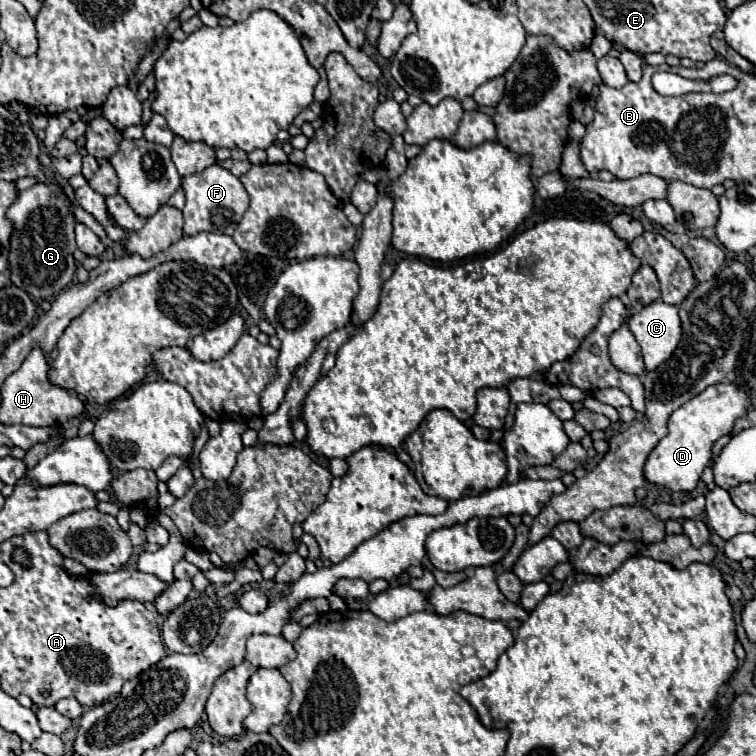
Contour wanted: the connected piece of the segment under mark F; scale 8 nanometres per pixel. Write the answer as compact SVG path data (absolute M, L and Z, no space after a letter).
M219 164L209 166L201 174L191 174L189 178L183 178L183 190L187 196L183 208L183 216L185 216L183 234L187 236L193 236L203 230L231 236L237 224L241 222L245 210L249 208L249 194L245 186L241 186L241 180Z

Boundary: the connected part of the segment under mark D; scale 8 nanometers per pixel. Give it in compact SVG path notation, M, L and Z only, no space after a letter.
M715 384L709 386L705 392L697 394L689 402L685 402L681 408L677 408L669 418L669 432L667 436L651 450L647 464L645 464L645 478L647 482L655 484L657 488L671 490L671 492L691 492L699 478L703 468L711 460L711 446L721 436L729 434L733 430L733 424L737 418L745 416L749 398L747 394L733 386L733 384Z

